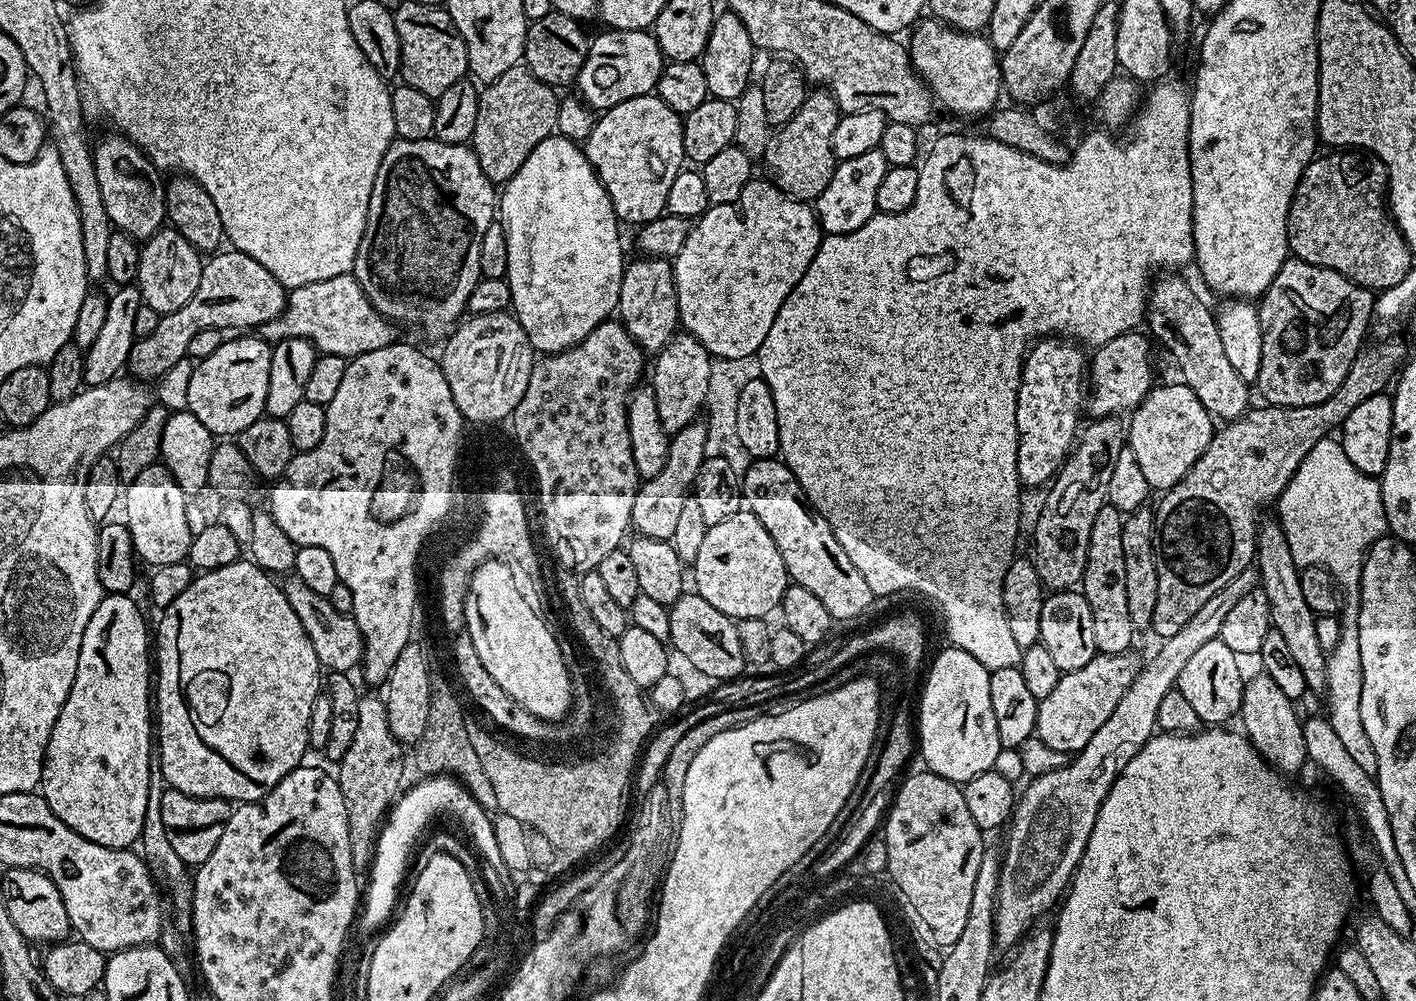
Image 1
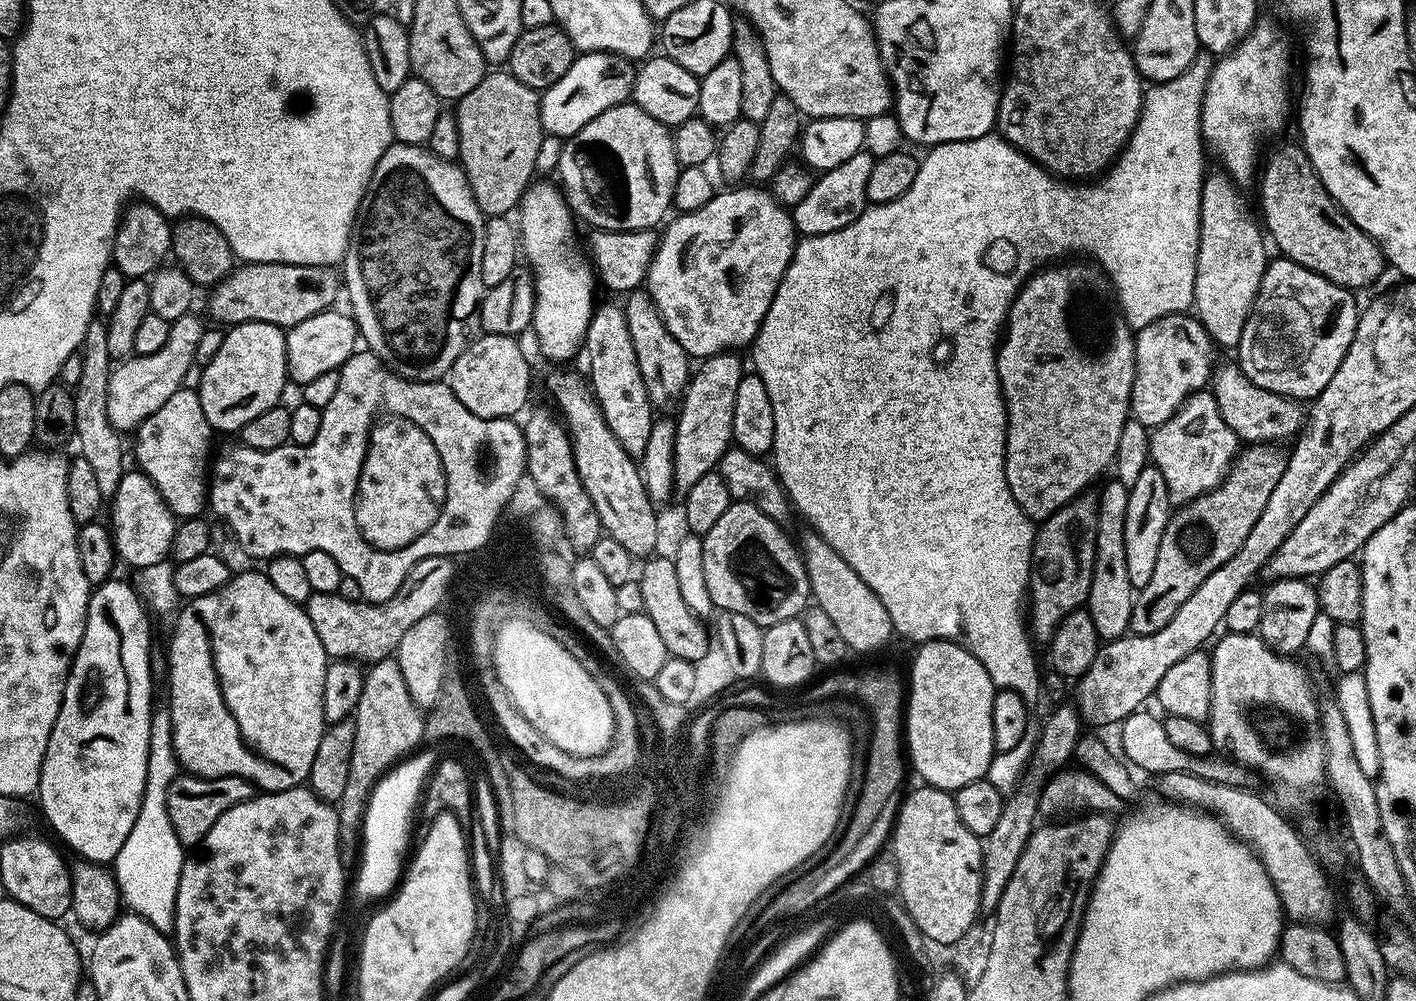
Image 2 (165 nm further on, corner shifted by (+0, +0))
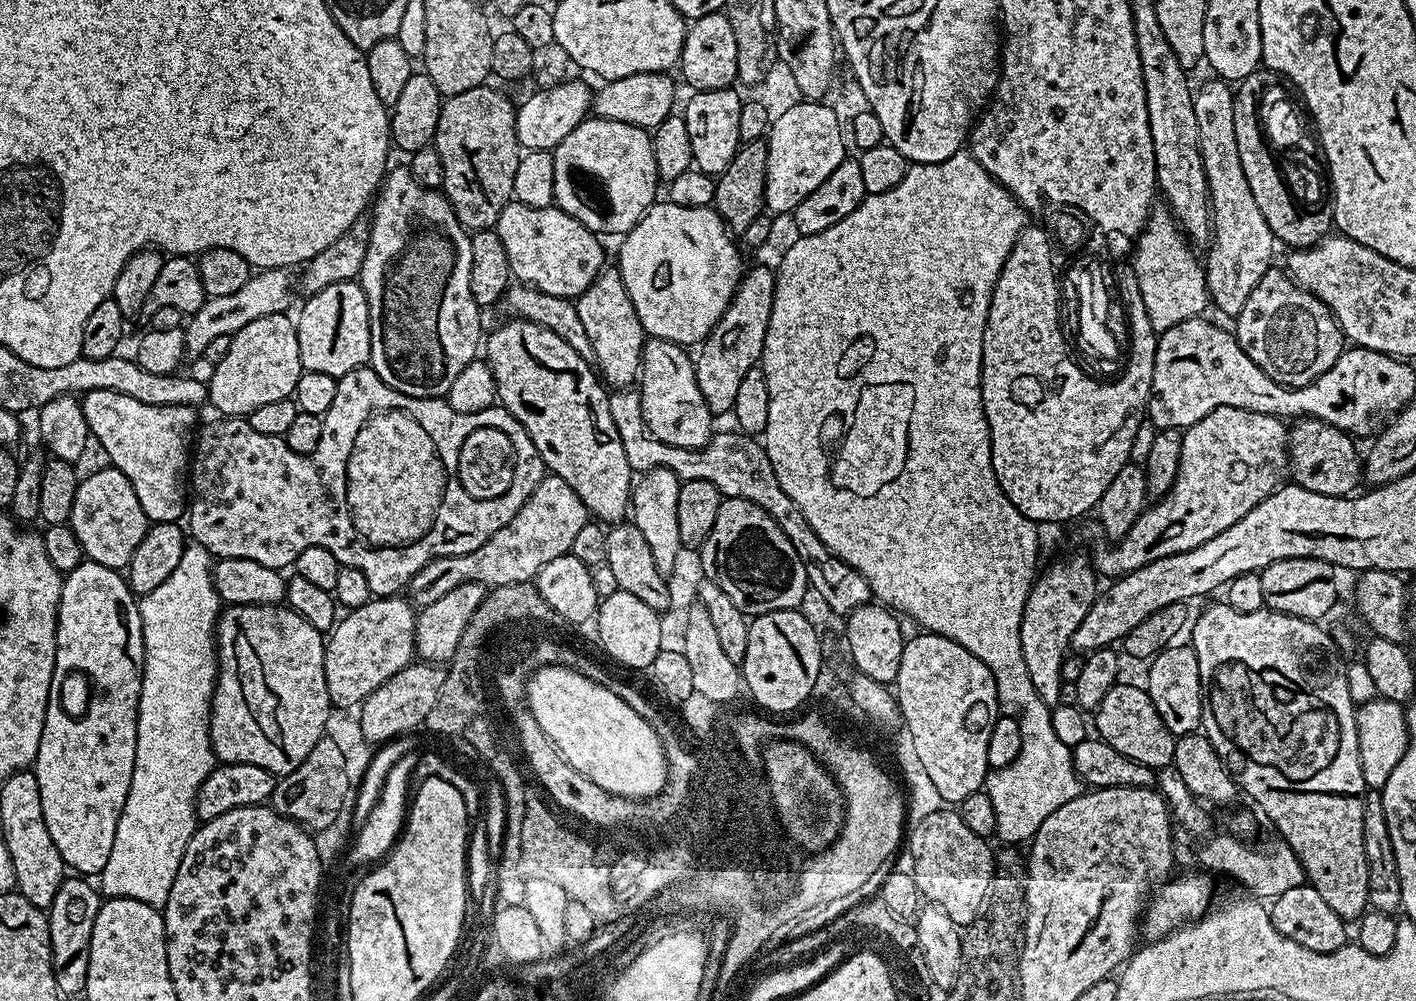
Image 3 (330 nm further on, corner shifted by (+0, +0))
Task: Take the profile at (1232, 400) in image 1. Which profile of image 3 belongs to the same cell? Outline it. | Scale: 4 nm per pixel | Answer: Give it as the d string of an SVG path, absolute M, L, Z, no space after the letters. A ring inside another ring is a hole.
M1312 416L1293 424L1288 437L1291 479L1314 494L1353 495L1362 484L1362 452L1356 449L1357 441L1341 428L1323 424Z

